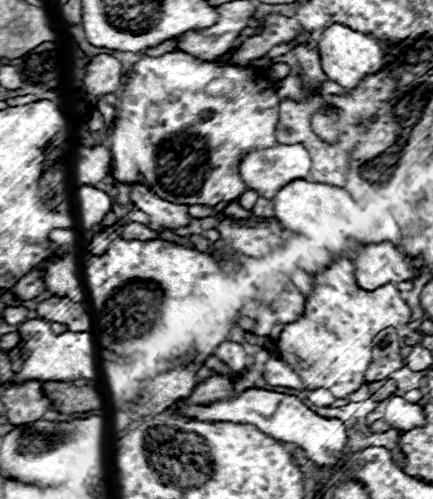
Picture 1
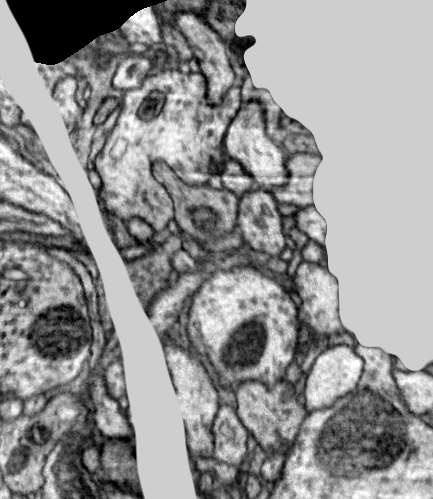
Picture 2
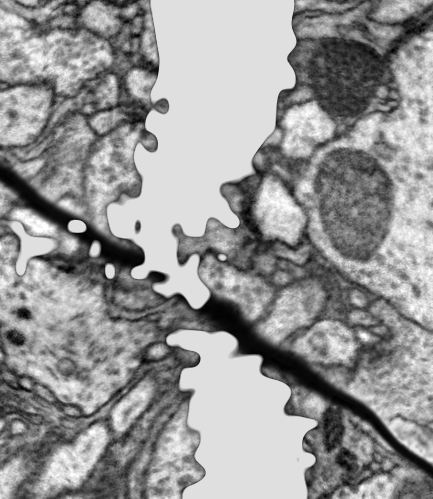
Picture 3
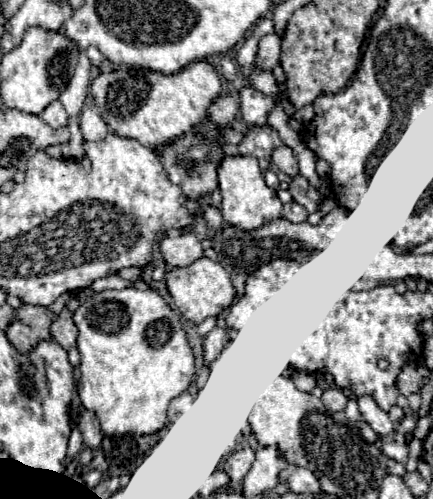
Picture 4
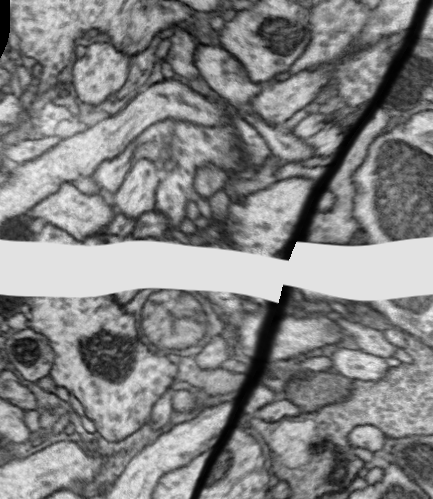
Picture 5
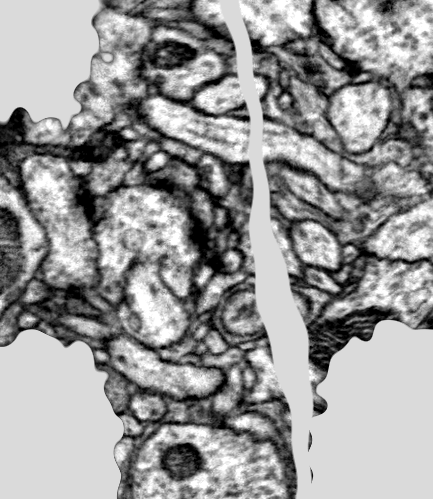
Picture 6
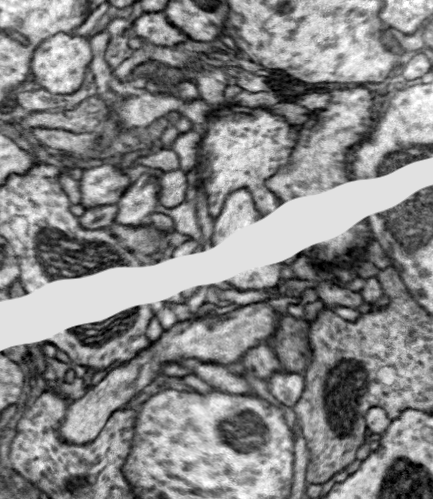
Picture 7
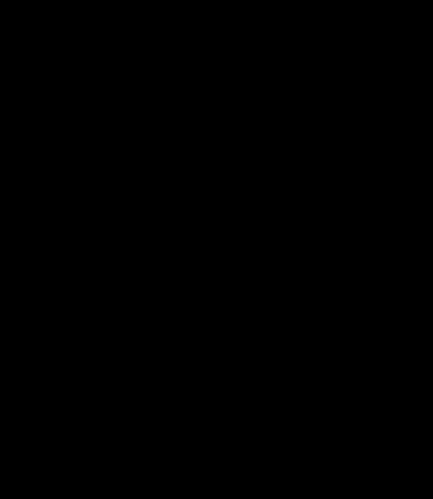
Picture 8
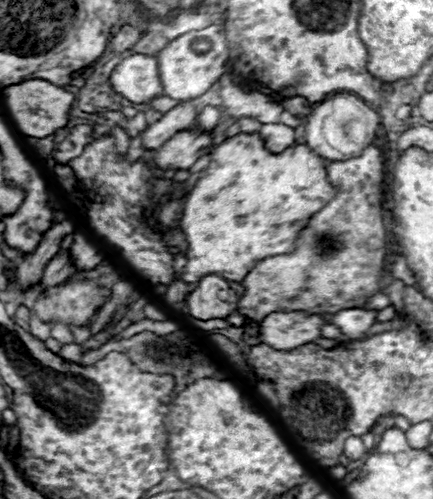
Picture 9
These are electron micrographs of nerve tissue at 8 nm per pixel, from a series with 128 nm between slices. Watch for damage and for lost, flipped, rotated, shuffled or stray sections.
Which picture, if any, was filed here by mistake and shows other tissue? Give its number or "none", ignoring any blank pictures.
4

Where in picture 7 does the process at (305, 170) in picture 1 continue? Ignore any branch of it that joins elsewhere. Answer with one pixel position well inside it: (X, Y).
(103, 185)

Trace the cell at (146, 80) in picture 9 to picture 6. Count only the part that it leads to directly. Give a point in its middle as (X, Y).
(231, 92)

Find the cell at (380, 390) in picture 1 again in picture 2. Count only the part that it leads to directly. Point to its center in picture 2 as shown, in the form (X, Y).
(108, 107)

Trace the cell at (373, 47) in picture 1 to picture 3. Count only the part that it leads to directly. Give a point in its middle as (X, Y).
(19, 114)

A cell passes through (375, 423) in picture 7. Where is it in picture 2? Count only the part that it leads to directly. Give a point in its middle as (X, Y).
(90, 456)

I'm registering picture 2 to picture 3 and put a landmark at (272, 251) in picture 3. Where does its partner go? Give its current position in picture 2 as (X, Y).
(305, 369)

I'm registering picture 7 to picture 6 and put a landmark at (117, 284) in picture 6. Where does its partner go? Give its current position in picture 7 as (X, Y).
(270, 195)

